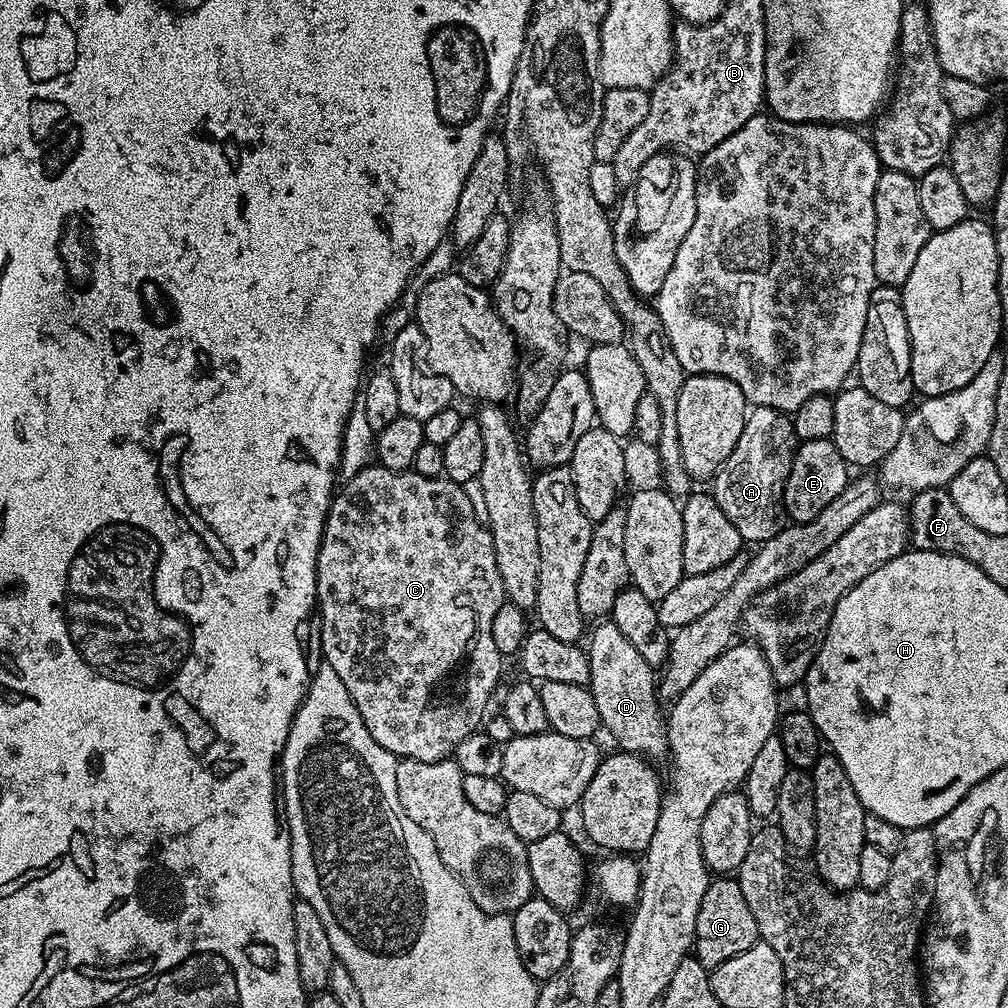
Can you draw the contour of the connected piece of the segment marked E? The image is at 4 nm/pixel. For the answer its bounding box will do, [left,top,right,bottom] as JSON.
[784,439,850,524]

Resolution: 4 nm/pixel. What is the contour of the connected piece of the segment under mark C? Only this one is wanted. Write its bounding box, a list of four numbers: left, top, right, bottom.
[316,466,506,760]

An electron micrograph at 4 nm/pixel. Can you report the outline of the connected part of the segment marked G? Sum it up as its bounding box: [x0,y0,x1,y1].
[695,879,759,970]

